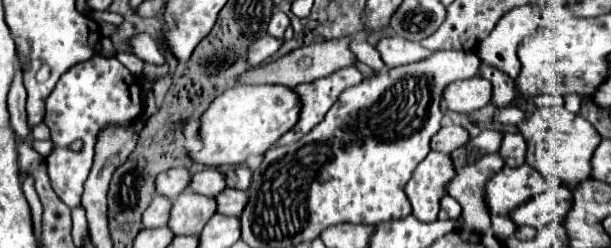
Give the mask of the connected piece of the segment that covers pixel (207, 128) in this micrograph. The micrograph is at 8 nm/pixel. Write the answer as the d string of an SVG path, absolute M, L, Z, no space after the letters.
M236 85L214 99L214 105L200 119L200 137L204 149L190 153L196 163L242 165L250 155L266 153L284 133L288 133L300 117L302 101L298 93L284 85Z

